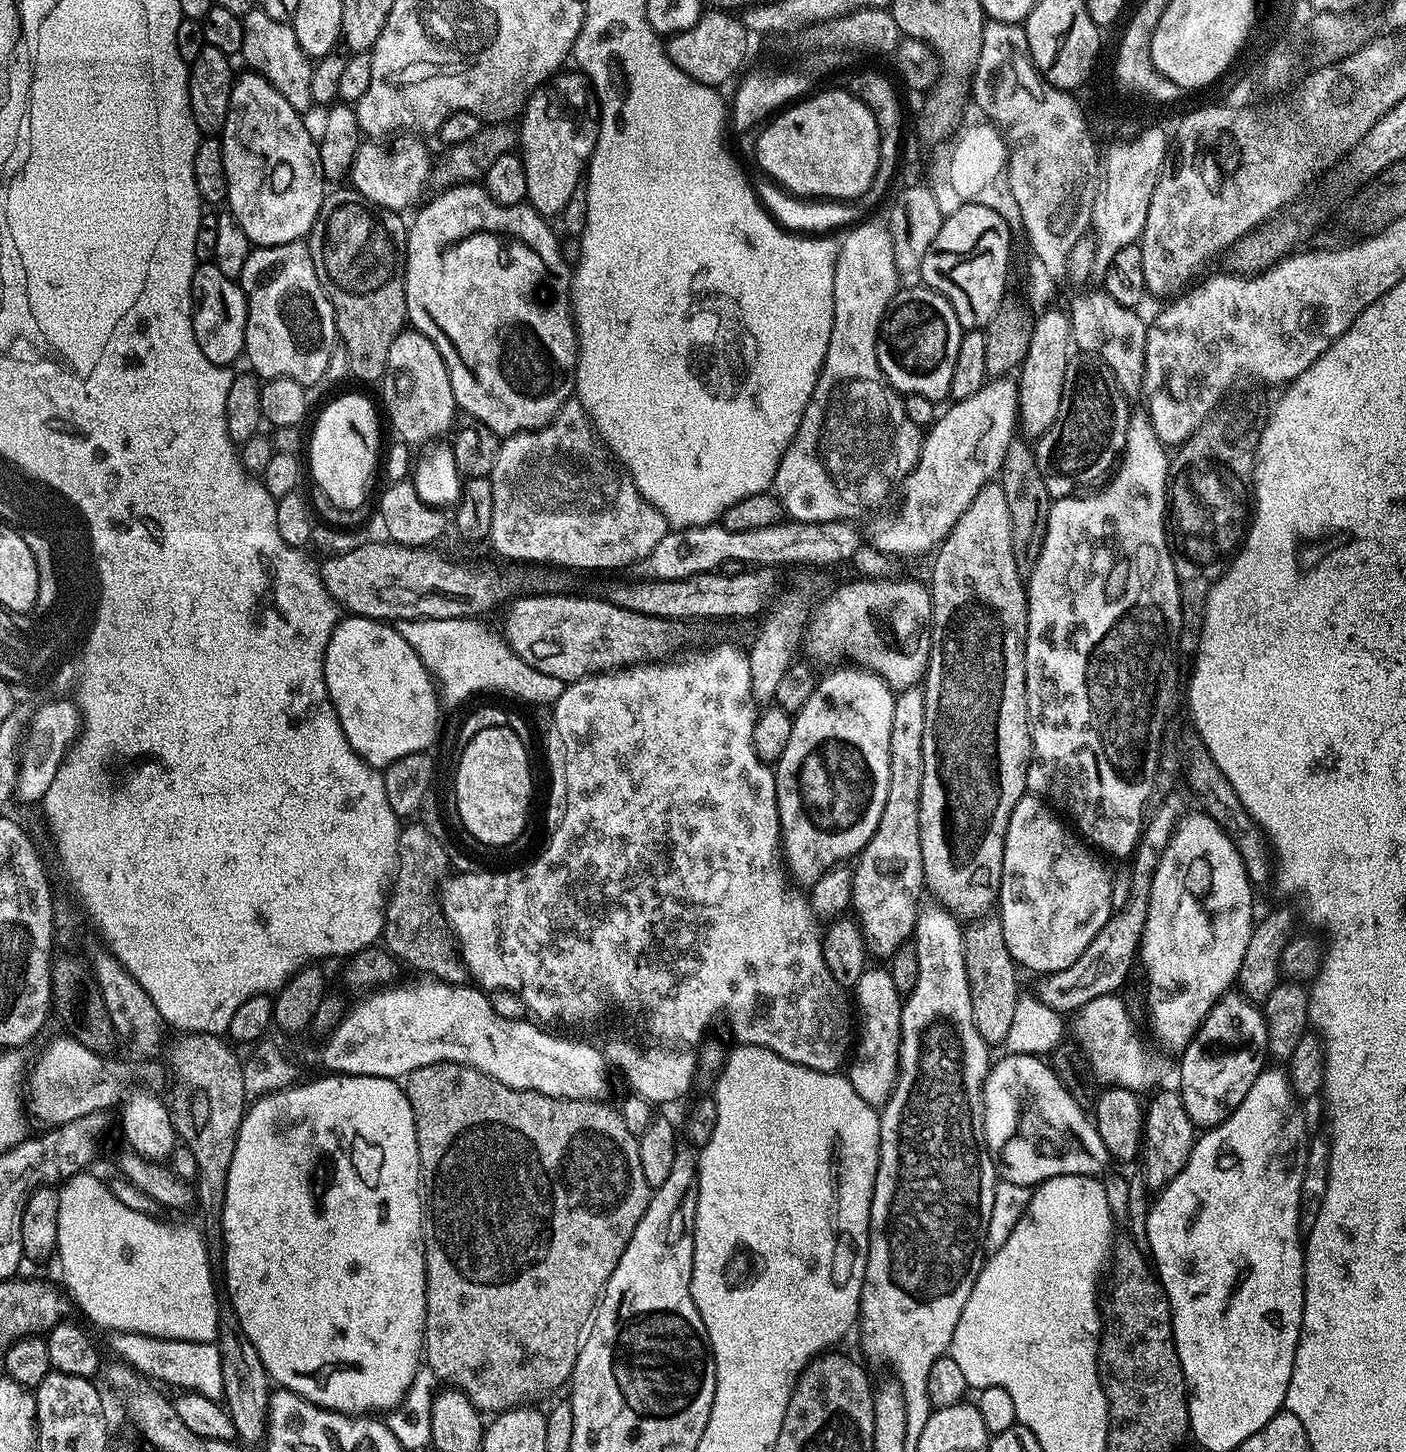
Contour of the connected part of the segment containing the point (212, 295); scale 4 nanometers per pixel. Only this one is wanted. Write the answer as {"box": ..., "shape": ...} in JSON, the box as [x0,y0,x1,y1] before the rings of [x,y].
{"box":[192,262,248,366],"shape":[[[214,262],[197,263],[196,273],[192,279],[192,302],[194,338],[198,342],[202,354],[206,354],[206,358],[210,362],[221,366],[235,365],[235,360],[241,359],[244,351],[244,335],[246,334],[246,322],[248,321],[248,303],[239,283],[226,278],[226,274],[222,274],[222,270],[218,270],[218,266]]]}

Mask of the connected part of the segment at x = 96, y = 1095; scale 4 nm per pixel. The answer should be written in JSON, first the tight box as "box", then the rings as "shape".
{"box":[28,1036,166,1126],"shape":[[[62,1036],[49,1044],[28,1078],[28,1084],[36,1084],[36,1088],[28,1088],[28,1096],[38,1098],[37,1112],[40,1115],[36,1120],[46,1126],[55,1126],[85,1117],[86,1114],[109,1111],[108,1108],[117,1103],[118,1106],[120,1097],[136,1084],[144,1084],[150,1090],[160,1090],[156,1088],[165,1084],[166,1074],[156,1063],[152,1060],[122,1062],[113,1057],[102,1057],[86,1050],[86,1046],[72,1037]]]}

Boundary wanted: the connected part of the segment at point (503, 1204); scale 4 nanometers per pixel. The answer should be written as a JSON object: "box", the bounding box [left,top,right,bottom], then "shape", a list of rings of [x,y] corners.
{"box":[406,1064,650,1414],"shape":[[[431,1064],[414,1070],[406,1077],[406,1104],[410,1109],[410,1124],[414,1129],[414,1138],[418,1142],[418,1162],[420,1163],[420,1179],[422,1181],[422,1200],[426,1205],[426,1219],[424,1222],[424,1265],[426,1266],[426,1322],[424,1323],[424,1355],[423,1359],[432,1367],[432,1372],[440,1380],[445,1380],[445,1385],[459,1390],[467,1396],[468,1401],[481,1413],[499,1414],[513,1406],[519,1405],[527,1396],[536,1396],[539,1392],[548,1392],[551,1388],[560,1388],[569,1383],[572,1371],[578,1362],[580,1345],[586,1335],[586,1329],[596,1311],[596,1305],[603,1293],[610,1274],[614,1274],[614,1266],[618,1266],[618,1258],[626,1250],[634,1230],[638,1230],[638,1222],[646,1214],[646,1206],[650,1199],[650,1189],[646,1178],[642,1174],[642,1158],[638,1158],[638,1136],[630,1132],[626,1122],[620,1116],[615,1107],[611,1108],[608,1102],[599,1100],[559,1100],[550,1098],[546,1094],[537,1092],[523,1092],[517,1088],[507,1088],[502,1082],[490,1078],[485,1072],[479,1072],[473,1068],[467,1068],[461,1064]]]}

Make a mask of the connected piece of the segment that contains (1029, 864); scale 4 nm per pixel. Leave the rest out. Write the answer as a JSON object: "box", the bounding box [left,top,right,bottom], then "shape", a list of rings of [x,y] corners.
{"box":[998,794,1114,976],"shape":[[[1025,794],[1010,816],[1003,848],[1003,876],[998,901],[1003,938],[1012,960],[1021,969],[1040,972],[1042,976],[1072,966],[1114,911],[1110,902],[1111,871],[1108,872],[1103,862],[1095,858],[1095,851],[1080,841],[1071,829],[1068,831],[1059,819],[1061,817],[1041,797]]]}

